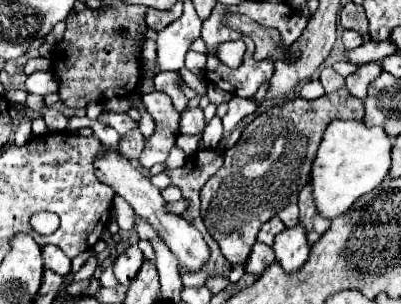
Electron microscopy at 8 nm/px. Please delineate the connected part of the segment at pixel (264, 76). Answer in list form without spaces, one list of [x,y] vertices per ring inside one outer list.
[[[247,43],[247,53],[243,59],[243,65],[239,69],[229,69],[223,63],[219,63],[215,57],[209,57],[207,61],[207,81],[229,91],[231,95],[239,95],[239,97],[247,97],[251,99],[257,89],[267,83],[273,75],[271,69],[271,61],[255,61],[253,59],[253,43]]]

